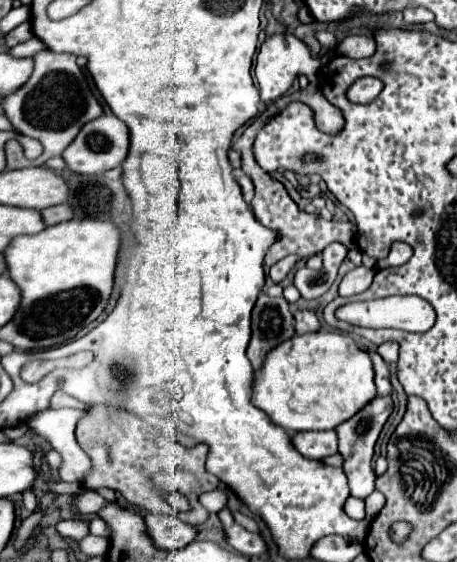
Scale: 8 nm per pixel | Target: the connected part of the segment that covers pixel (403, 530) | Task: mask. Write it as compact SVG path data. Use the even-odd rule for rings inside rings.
M394 523L390 527L390 537L394 543L406 541L410 537L410 533L412 533L412 525L408 525L408 523Z

